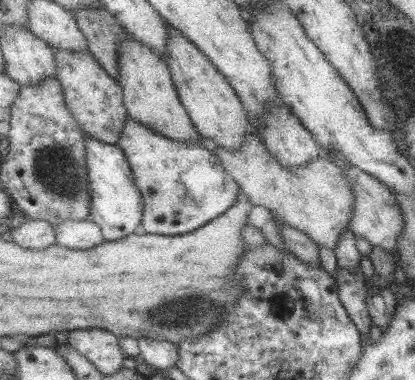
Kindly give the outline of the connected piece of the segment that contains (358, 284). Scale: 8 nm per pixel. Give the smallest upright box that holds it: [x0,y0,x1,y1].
[335,266,372,341]

